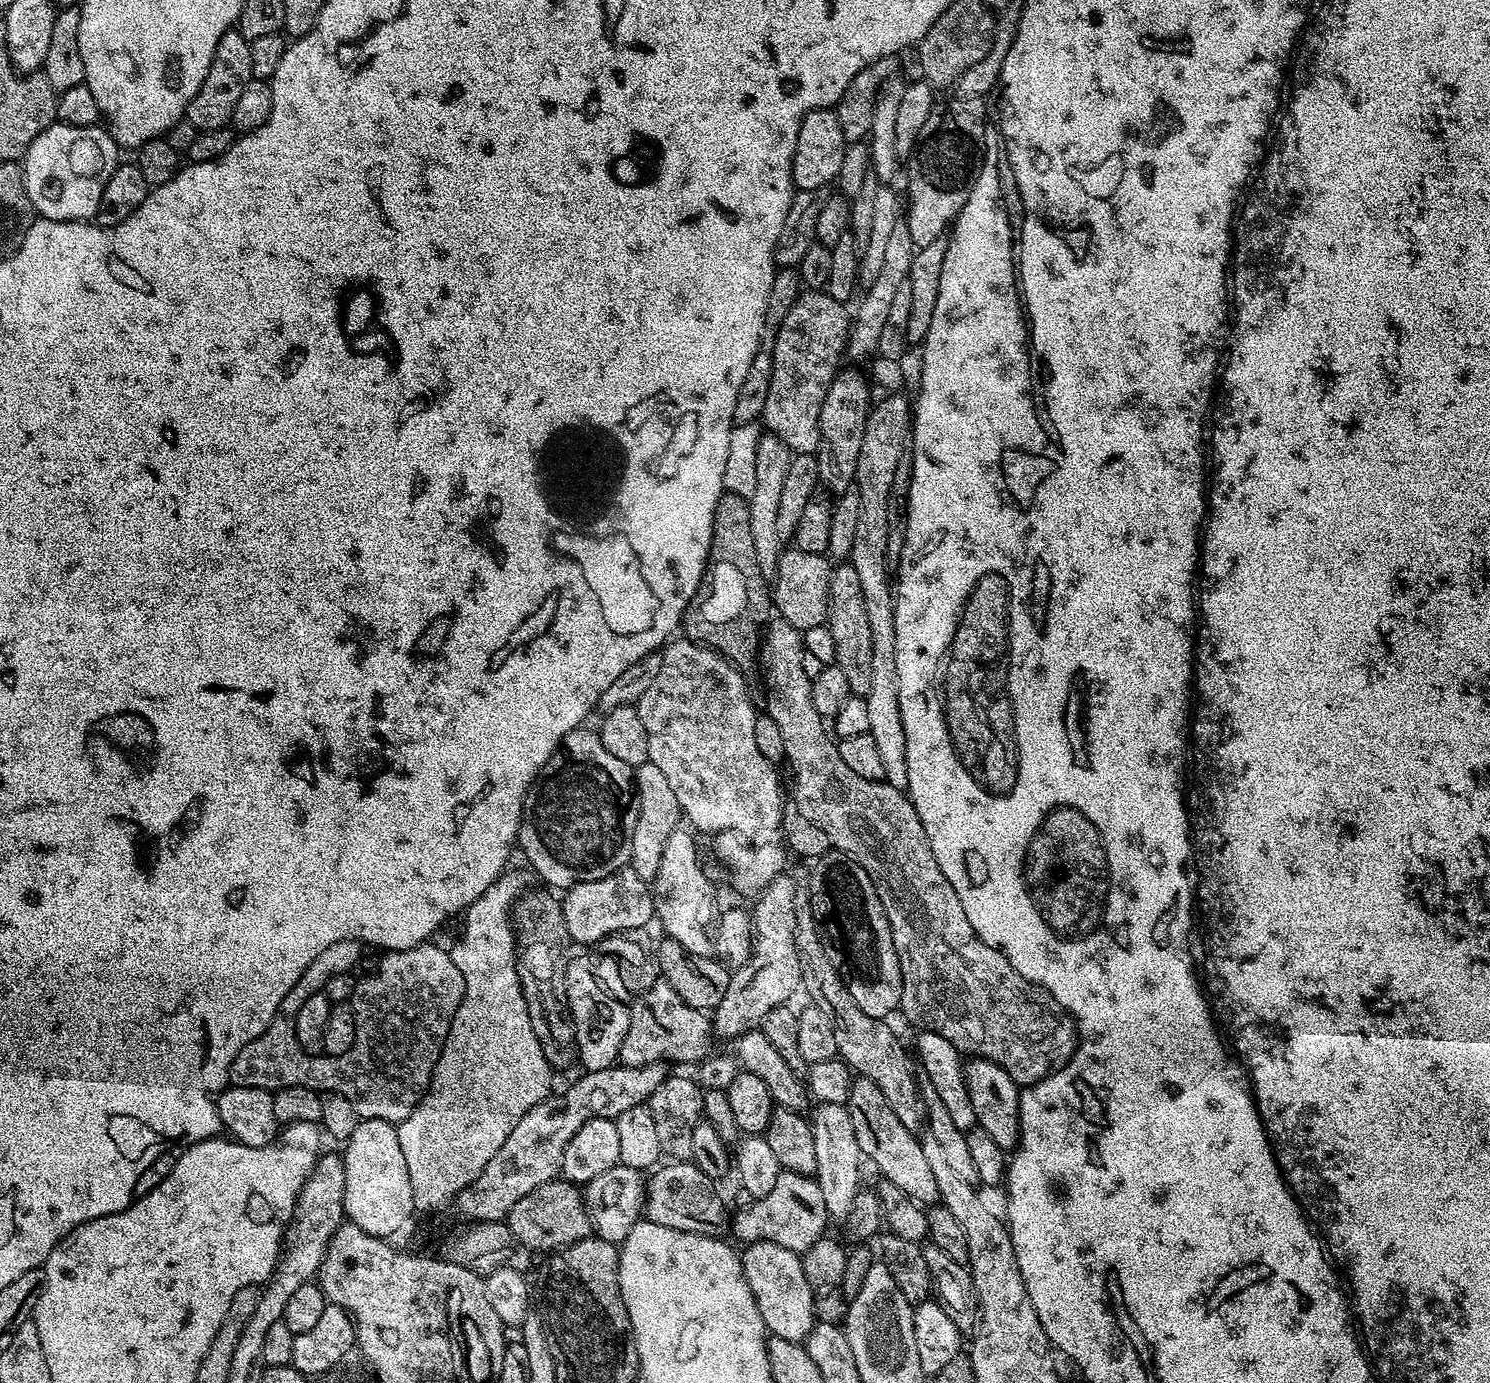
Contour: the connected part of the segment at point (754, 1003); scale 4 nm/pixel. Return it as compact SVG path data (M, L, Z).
M788 874L774 878L766 890L755 897L750 908L752 918L752 954L745 964L737 967L728 977L726 995L711 1013L710 1028L713 1033L735 1041L744 1032L759 1029L770 1010L787 1005L788 999L801 987L800 955L794 942L796 915L794 894L798 887Z

